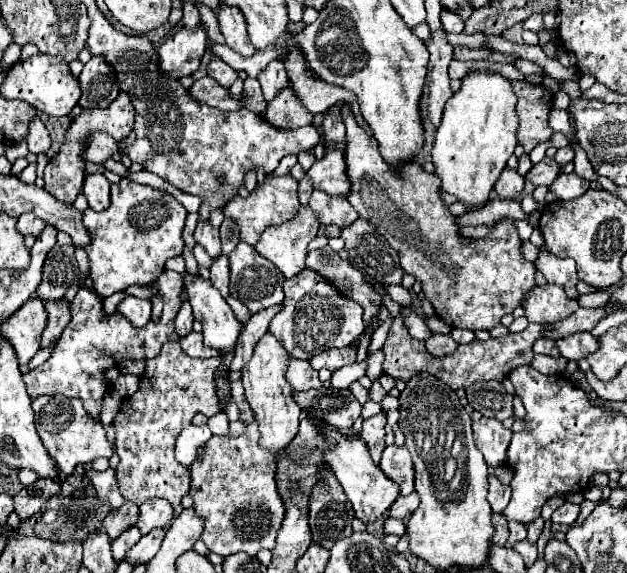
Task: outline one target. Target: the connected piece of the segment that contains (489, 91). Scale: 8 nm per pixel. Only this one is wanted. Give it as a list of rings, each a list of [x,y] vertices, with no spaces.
[[[468,71],[462,87],[446,101],[442,123],[436,131],[432,147],[432,163],[442,181],[442,191],[452,193],[466,205],[480,205],[490,197],[490,191],[506,167],[508,157],[516,147],[518,115],[512,83],[500,73]]]

